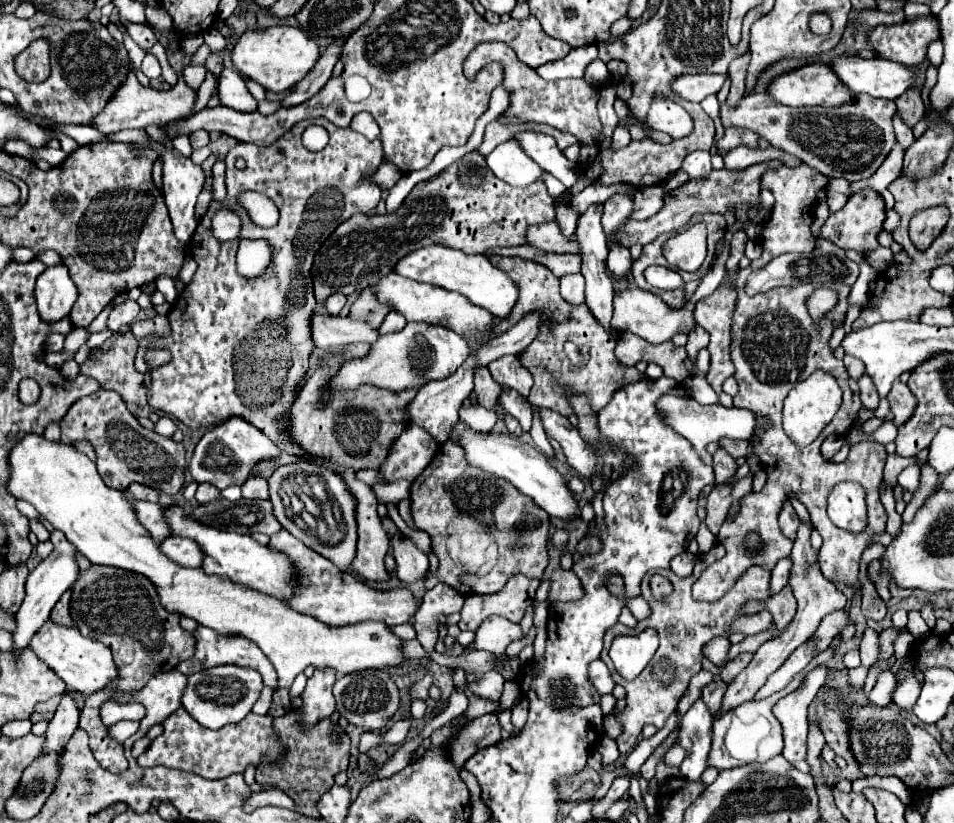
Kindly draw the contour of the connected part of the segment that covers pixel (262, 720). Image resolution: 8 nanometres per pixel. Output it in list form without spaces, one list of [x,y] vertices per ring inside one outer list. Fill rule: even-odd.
[[[177,709],[163,721],[163,735],[153,741],[153,745],[139,757],[139,765],[153,767],[165,765],[181,771],[191,771],[207,779],[223,779],[231,773],[243,773],[249,763],[259,763],[265,759],[277,761],[283,755],[283,743],[273,735],[269,715],[249,713],[243,723],[227,725],[219,731],[201,727],[185,709]]]

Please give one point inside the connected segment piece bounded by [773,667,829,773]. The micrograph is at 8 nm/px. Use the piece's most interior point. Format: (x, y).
(791, 711)

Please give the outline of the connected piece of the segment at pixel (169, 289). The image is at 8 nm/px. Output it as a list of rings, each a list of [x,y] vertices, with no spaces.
[[[159,277],[159,279],[155,281],[155,285],[157,285],[157,291],[161,291],[161,293],[163,293],[165,301],[167,301],[169,305],[173,305],[173,303],[175,303],[175,299],[177,299],[175,281],[173,281],[173,279],[169,279],[169,277]]]

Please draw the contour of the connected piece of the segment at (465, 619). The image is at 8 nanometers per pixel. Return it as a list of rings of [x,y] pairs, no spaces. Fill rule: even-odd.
[[[515,575],[503,589],[507,595],[465,597],[459,629],[475,631],[489,615],[501,615],[509,621],[519,623],[525,615],[525,609],[533,603],[539,583],[541,583],[539,579],[527,579],[523,575]]]

